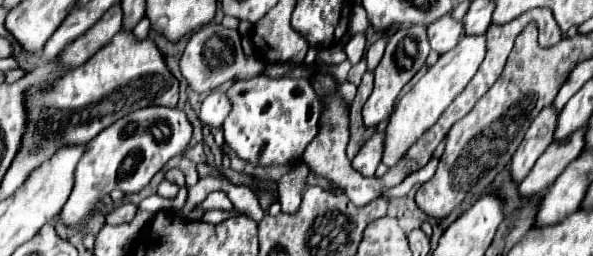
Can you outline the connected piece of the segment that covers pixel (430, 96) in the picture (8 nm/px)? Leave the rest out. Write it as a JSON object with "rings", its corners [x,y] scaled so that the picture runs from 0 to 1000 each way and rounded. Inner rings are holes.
{"rings":[[[818,137],[781,145],[767,191],[744,215],[737,246],[707,309],[707,324],[673,387],[649,504],[649,559],[646,559],[649,574],[642,629],[653,652],[663,652],[673,629],[673,613],[680,613],[680,598],[686,598],[686,582],[700,551],[707,551],[710,520],[720,512],[744,457],[744,441],[761,410],[761,395],[784,348],[784,332],[804,285],[815,223],[818,223]]]}

